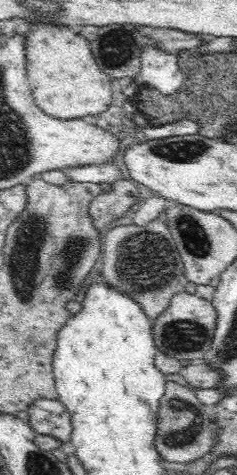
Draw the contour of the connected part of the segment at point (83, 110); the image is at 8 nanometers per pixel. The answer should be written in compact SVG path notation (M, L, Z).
M45 23L42 30L30 31L25 35L26 47L24 48L24 62L26 80L31 89L31 97L34 97L36 107L40 107L42 113L57 120L93 118L107 109L111 103L111 81L108 74L103 72L94 58L90 56L87 40L79 36L76 28Z

